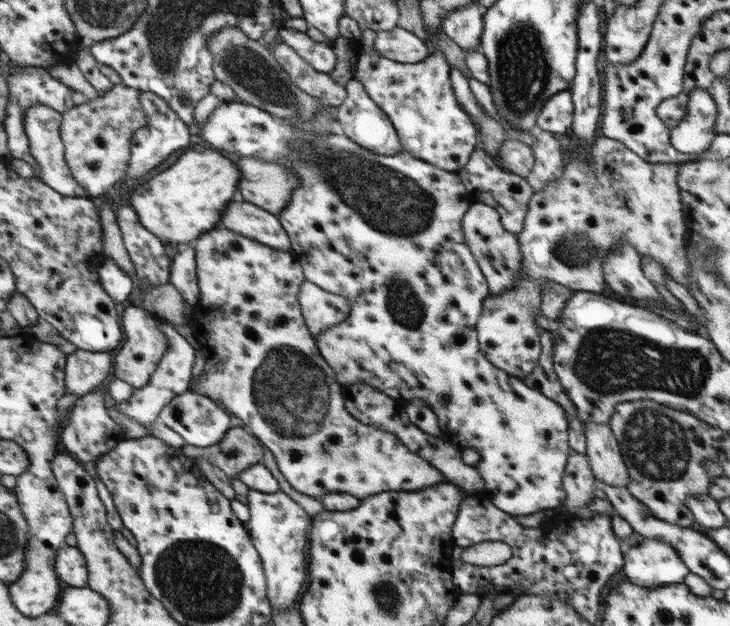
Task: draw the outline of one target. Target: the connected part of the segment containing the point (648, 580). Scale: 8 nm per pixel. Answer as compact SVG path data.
M644 538L624 552L624 575L636 586L660 588L683 583L690 568L670 542Z

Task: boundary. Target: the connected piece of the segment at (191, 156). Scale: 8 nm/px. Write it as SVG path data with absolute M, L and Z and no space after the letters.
M197 144L175 160L175 164L158 173L145 184L138 185L130 203L138 212L142 224L162 242L188 244L221 226L224 212L234 200L238 186L243 184L244 172L236 162Z

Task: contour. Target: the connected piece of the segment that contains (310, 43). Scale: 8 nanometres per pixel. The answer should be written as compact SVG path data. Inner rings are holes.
M290 27L279 30L279 36L318 72L329 73L333 70L336 55L333 53L332 44L313 41L306 33Z

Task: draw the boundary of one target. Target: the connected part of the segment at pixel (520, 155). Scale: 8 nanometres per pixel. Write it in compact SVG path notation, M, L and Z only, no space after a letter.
M508 138L505 140L497 158L500 168L509 173L523 176L525 179L530 176L532 169L535 168L535 152L530 146L518 141L518 139Z

